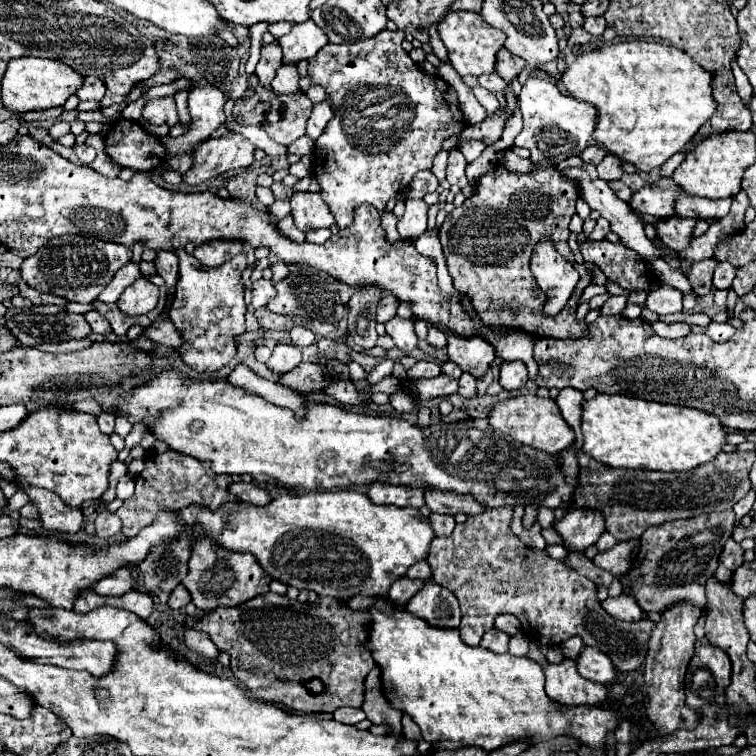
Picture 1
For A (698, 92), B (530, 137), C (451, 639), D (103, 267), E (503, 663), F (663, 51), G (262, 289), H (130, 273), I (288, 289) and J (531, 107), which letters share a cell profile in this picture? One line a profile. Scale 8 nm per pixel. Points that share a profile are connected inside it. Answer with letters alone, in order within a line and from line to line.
A F
B J
C E
D
G
H
I

